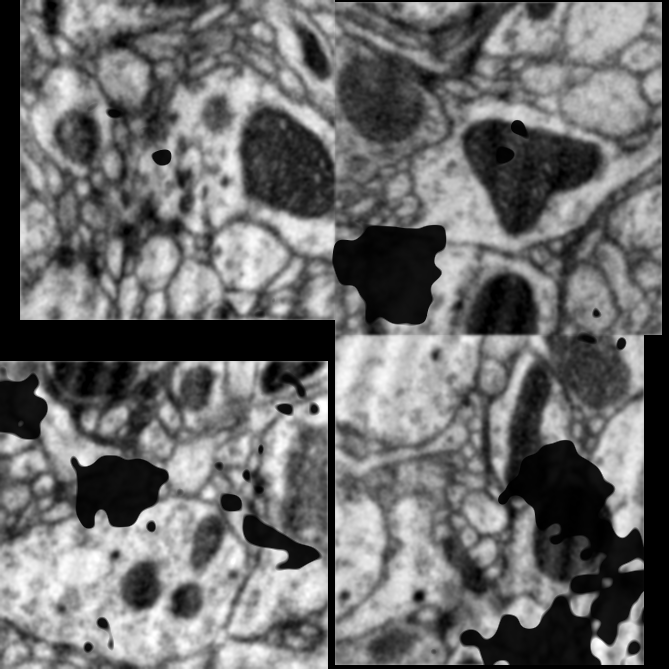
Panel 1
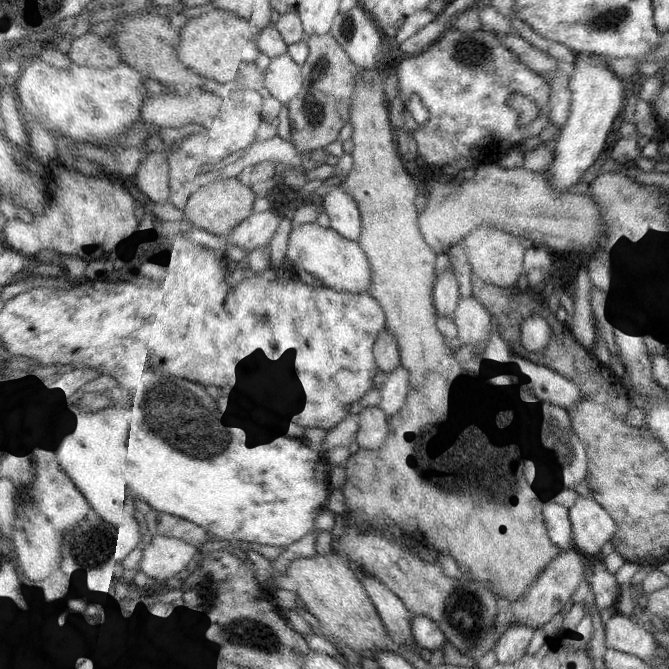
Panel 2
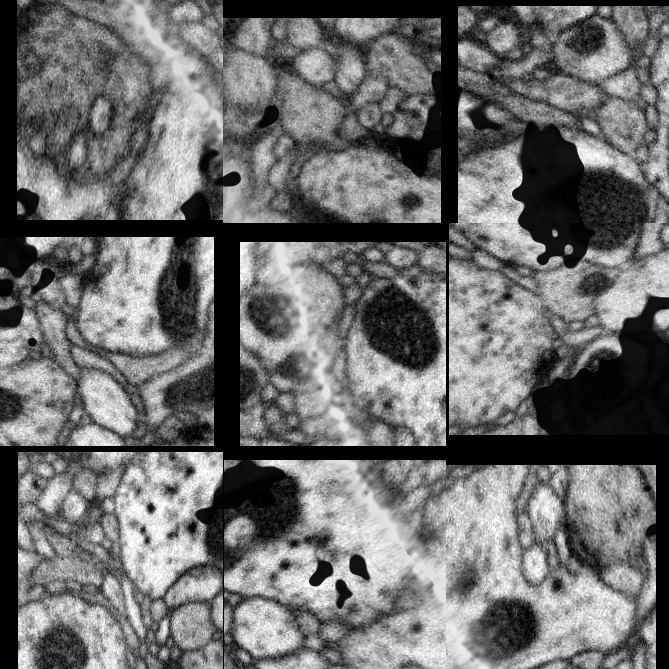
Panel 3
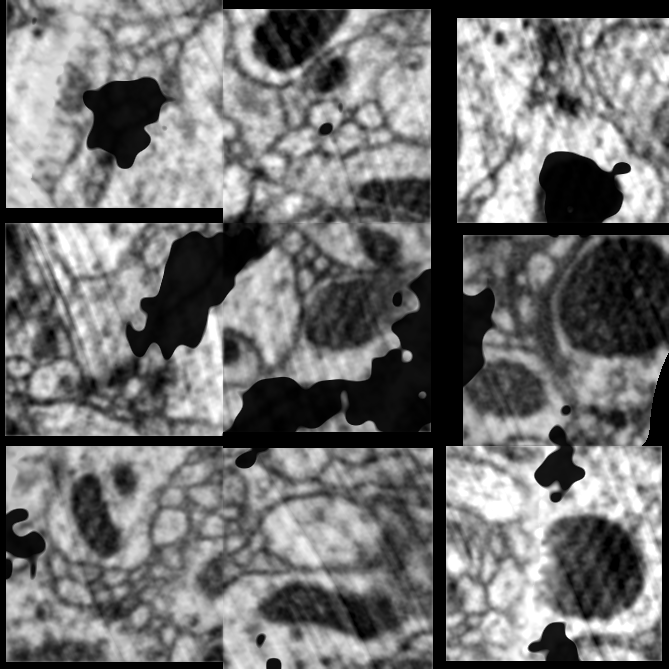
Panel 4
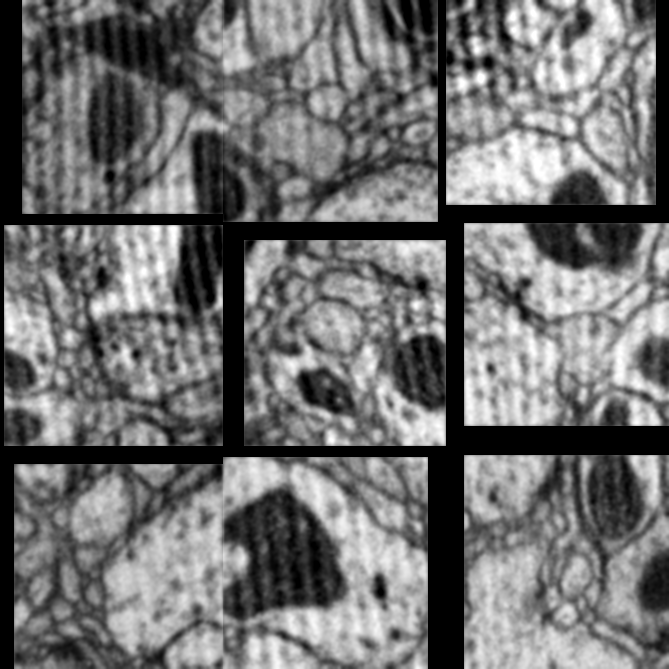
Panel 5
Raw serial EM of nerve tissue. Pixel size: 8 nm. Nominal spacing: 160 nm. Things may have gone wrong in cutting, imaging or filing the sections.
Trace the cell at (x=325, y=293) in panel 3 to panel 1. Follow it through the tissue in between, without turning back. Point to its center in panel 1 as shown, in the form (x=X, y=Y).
(x=588, y=301)

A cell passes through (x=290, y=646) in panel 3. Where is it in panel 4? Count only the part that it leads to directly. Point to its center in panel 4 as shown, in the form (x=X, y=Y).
(x=310, y=533)

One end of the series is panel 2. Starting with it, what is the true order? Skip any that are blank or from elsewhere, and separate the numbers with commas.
2, 4, 1, 5, 3

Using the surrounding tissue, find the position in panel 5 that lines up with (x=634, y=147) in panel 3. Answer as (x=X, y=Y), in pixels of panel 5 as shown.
(x=615, y=156)

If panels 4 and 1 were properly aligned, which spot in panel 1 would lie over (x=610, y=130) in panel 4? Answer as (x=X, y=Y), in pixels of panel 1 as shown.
(x=411, y=153)

